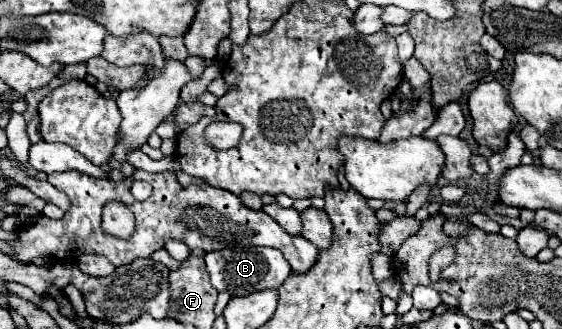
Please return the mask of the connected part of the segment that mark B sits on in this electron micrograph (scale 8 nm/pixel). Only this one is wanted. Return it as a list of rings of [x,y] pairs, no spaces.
[[[237,246],[225,248],[217,252],[205,254],[205,264],[211,276],[211,284],[221,292],[229,292],[231,296],[247,296],[259,290],[277,290],[285,278],[291,274],[289,262],[283,258],[279,250],[273,248],[253,248],[253,246]]]

